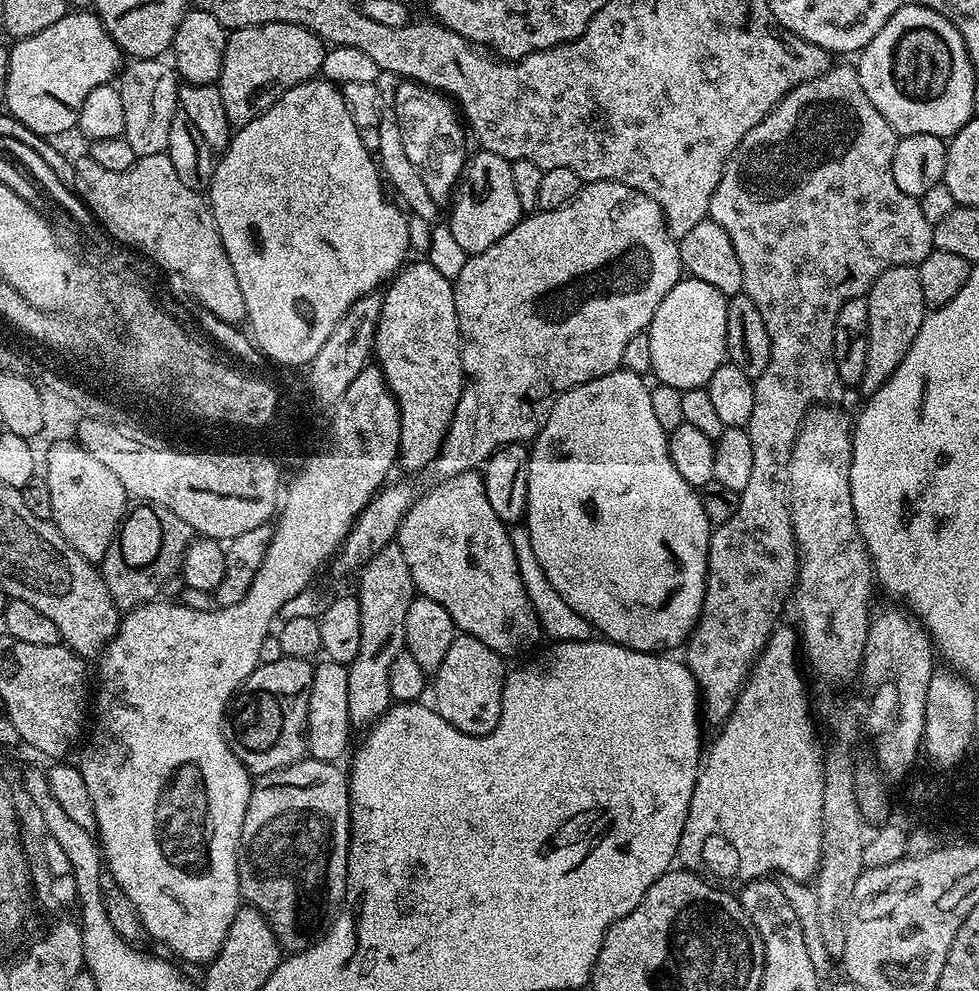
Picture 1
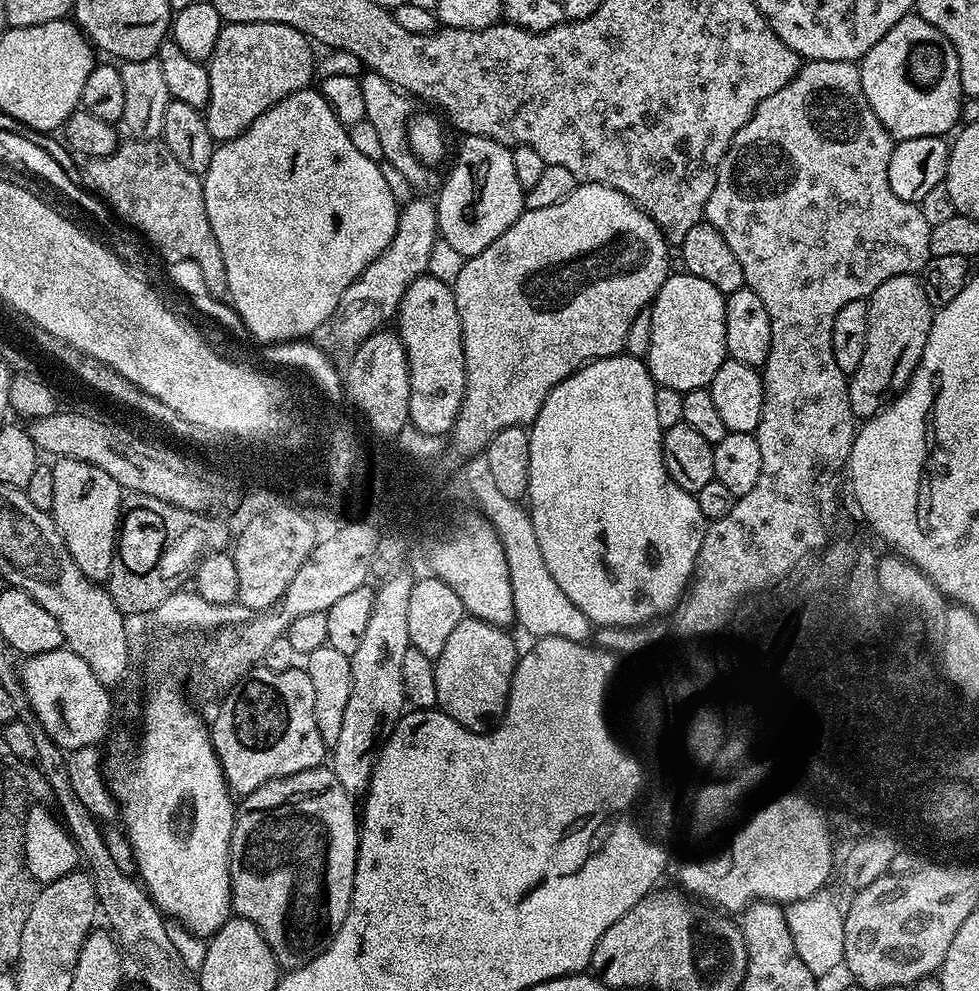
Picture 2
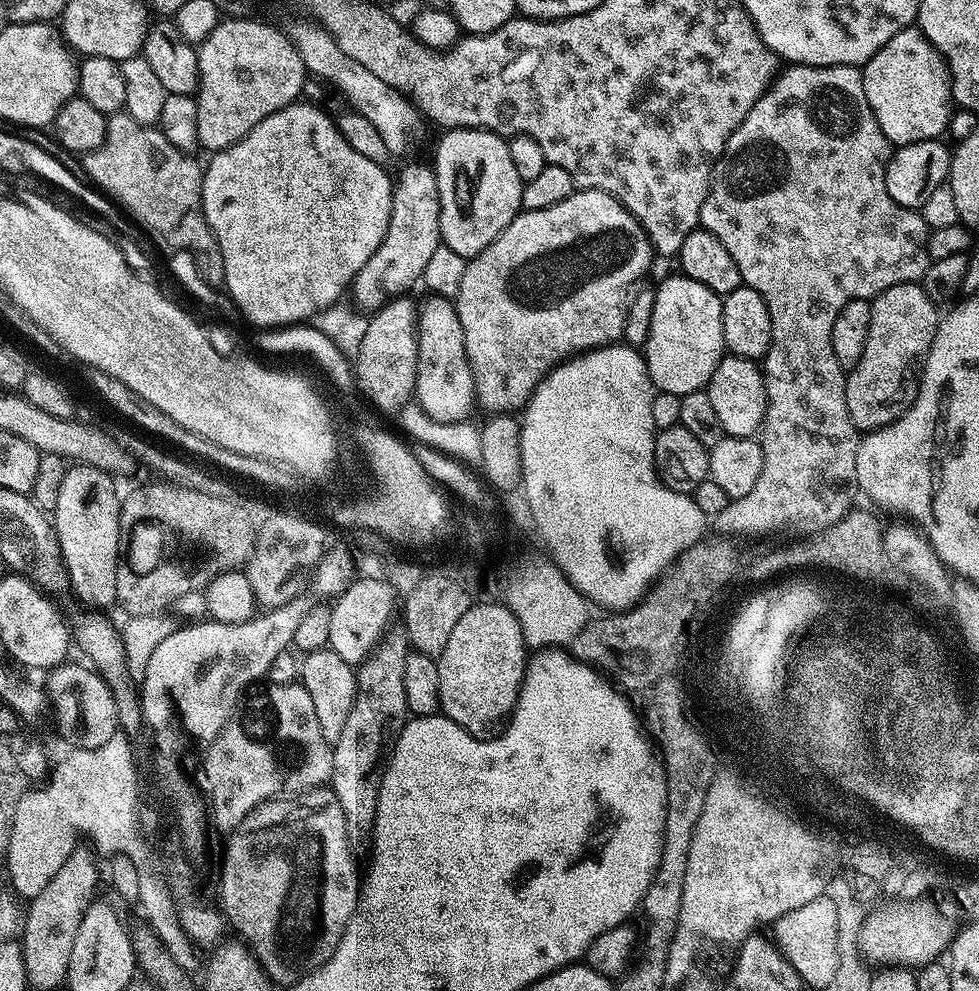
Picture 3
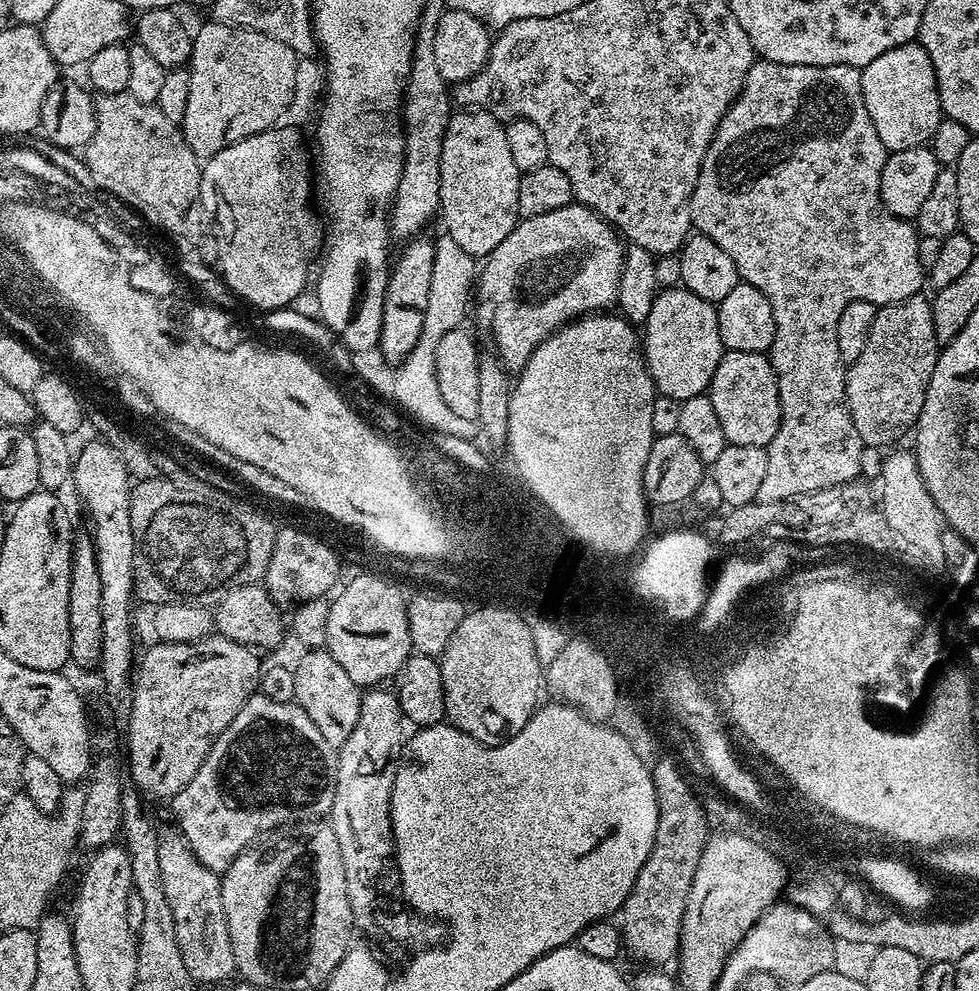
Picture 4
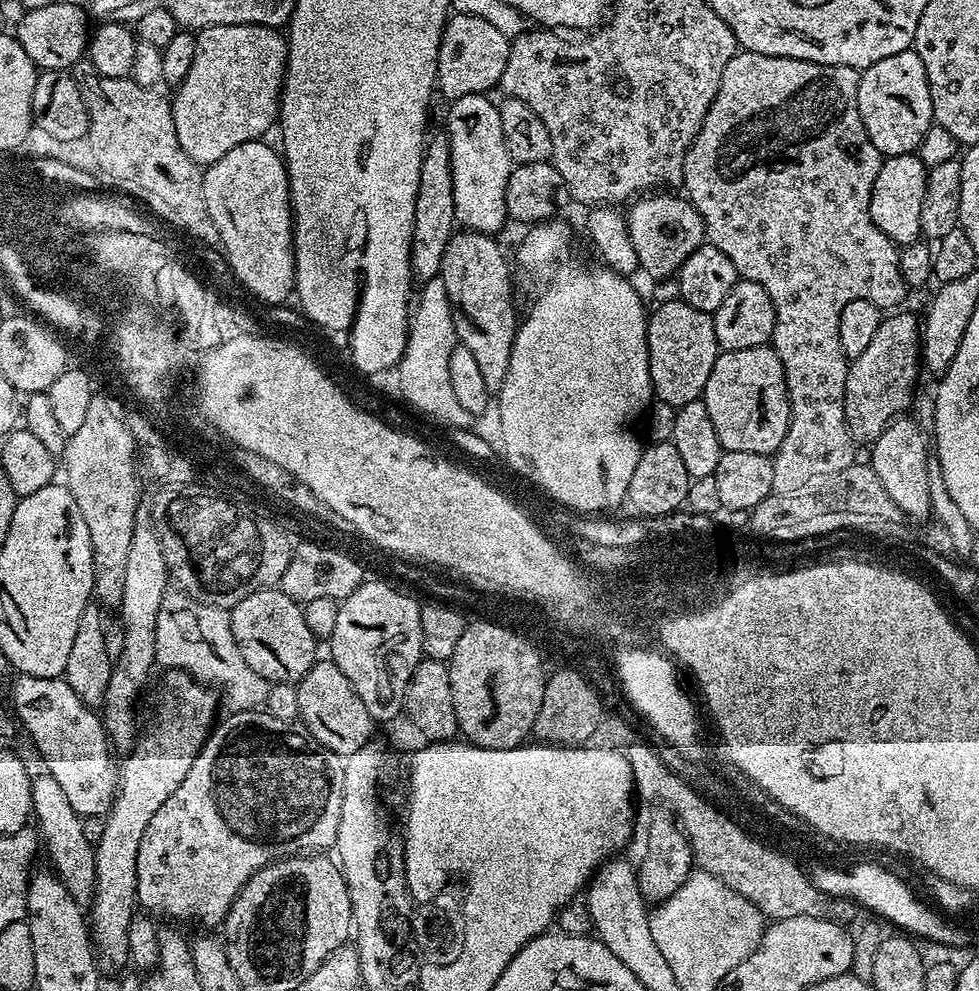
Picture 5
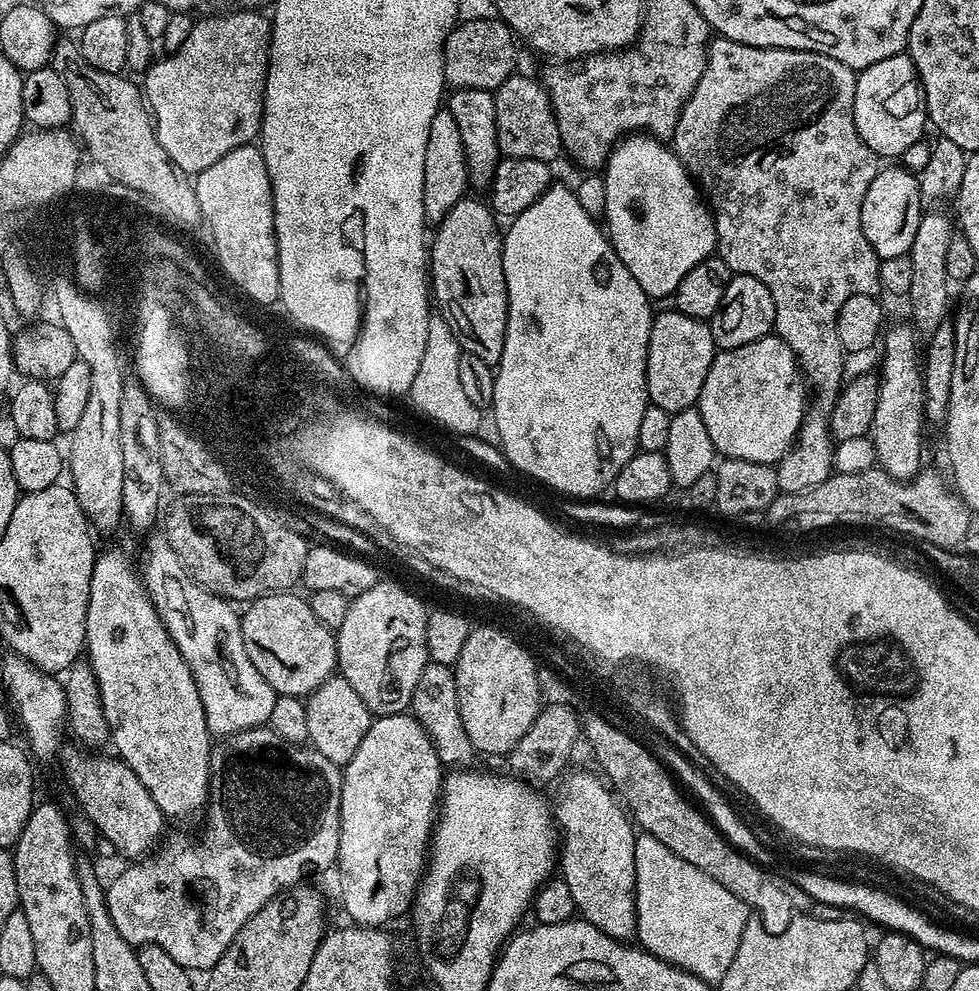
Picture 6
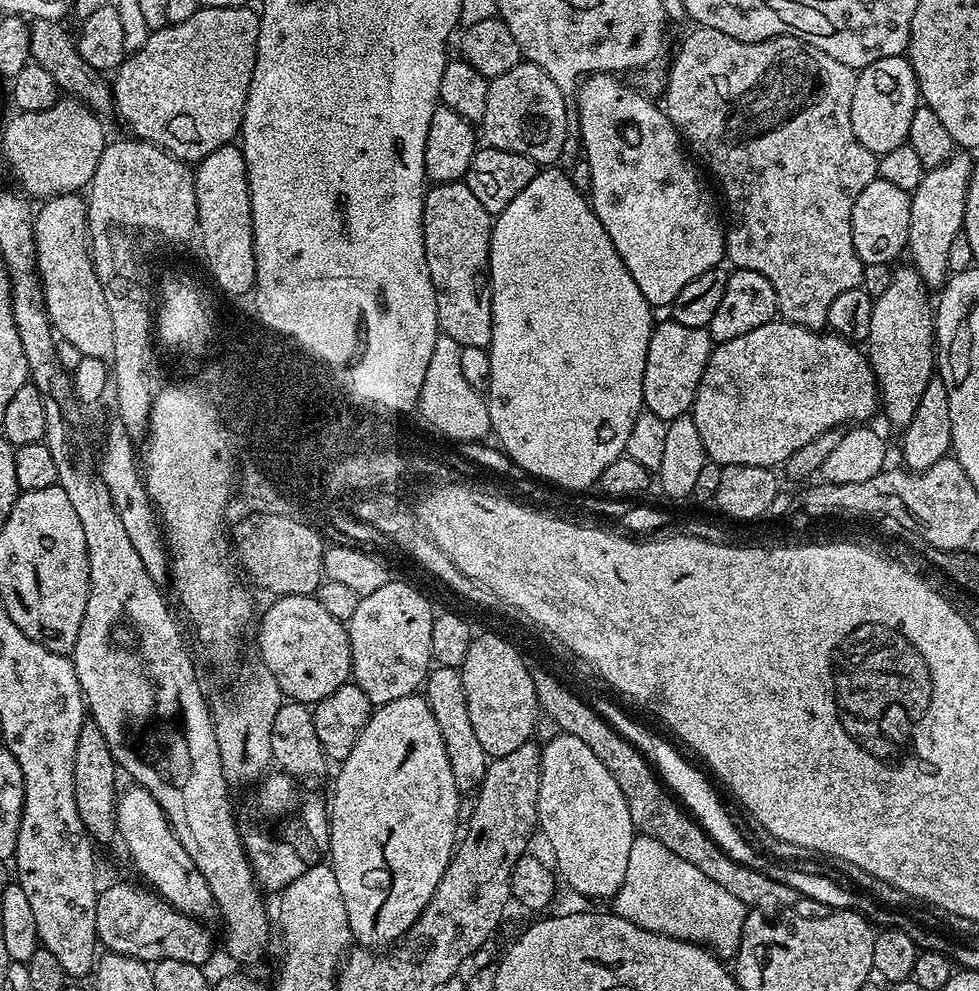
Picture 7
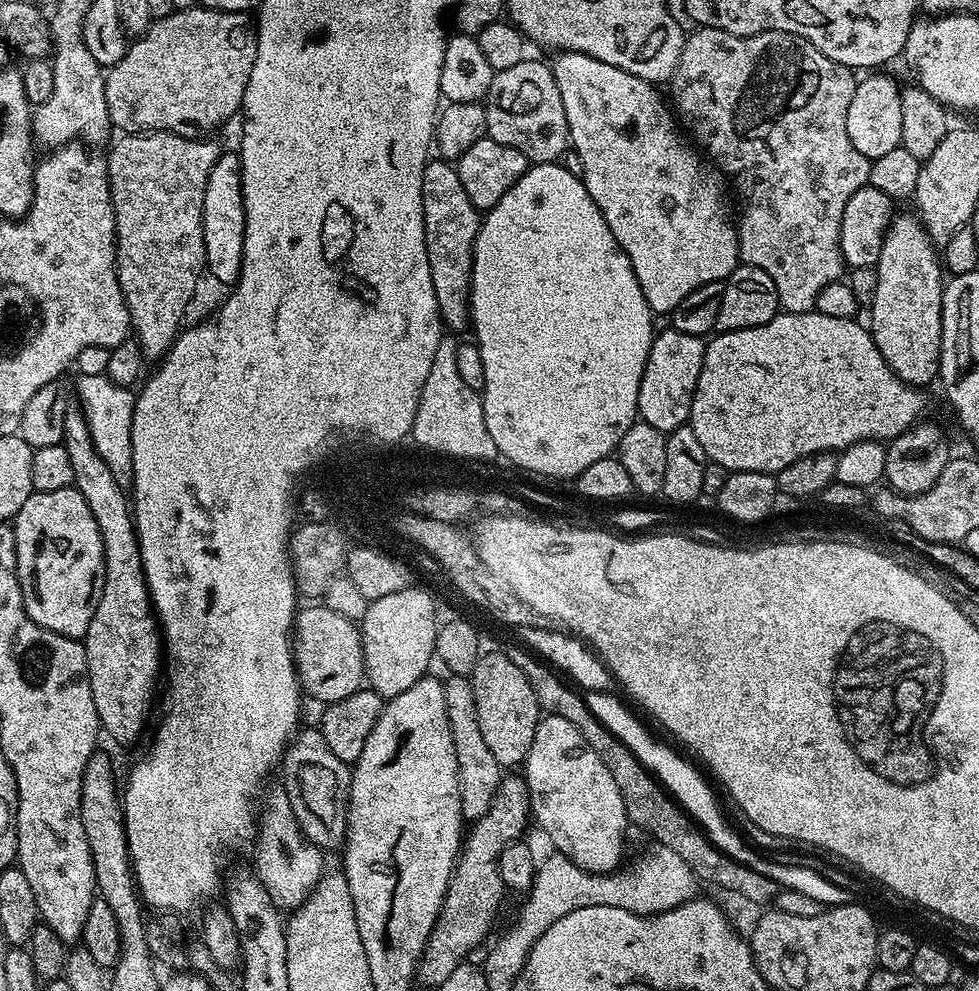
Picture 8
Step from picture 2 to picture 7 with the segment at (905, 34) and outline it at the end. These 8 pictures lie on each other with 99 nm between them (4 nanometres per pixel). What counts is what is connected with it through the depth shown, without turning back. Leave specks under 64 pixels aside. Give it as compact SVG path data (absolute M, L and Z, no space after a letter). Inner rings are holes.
M907 55L878 58L878 62L859 69L856 72L854 102L850 106L850 122L854 126L854 134L858 138L858 142L862 142L862 146L866 146L866 150L877 154L894 150L894 146L902 146L907 141L910 122L914 122L914 114L921 104L920 87L916 85L916 75Z

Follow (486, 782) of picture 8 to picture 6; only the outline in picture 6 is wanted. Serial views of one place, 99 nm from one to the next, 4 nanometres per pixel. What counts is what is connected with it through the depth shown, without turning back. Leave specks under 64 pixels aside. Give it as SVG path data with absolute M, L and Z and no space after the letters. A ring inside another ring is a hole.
M428 663L422 670L422 678L418 678L418 686L414 686L414 698L410 709L426 734L432 739L434 750L438 754L441 765L448 770L460 770L474 757L474 749L470 742L470 734L466 734L466 726L462 726L462 714L458 710L458 686L456 673L449 665Z

